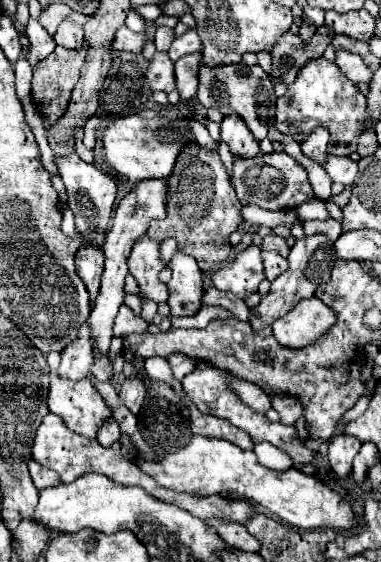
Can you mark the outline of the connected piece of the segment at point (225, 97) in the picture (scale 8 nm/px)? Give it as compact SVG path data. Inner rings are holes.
M229 64L223 68L207 68L201 66L199 70L199 90L197 90L197 100L205 108L217 108L225 116L239 116L247 128L251 130L253 138L257 142L267 138L269 126L275 122L275 92L273 92L273 82L269 74L263 72L261 66L255 66L255 72L243 64Z

